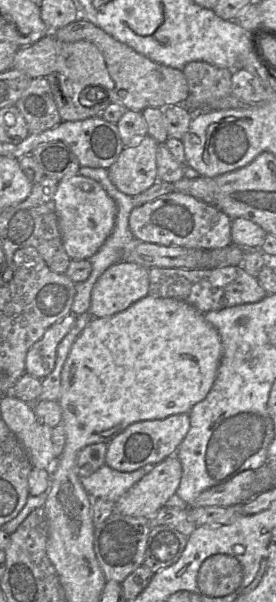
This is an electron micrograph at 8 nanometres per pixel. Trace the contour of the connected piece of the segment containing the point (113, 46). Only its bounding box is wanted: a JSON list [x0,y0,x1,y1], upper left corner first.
[51,17,188,111]

